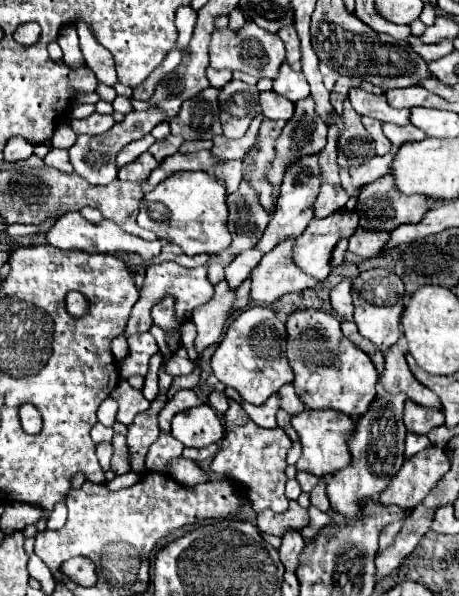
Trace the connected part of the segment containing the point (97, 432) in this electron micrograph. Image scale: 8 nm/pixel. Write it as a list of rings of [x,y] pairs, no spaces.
[[[100,422],[92,428],[92,440],[98,444],[98,442],[104,442],[104,440],[112,440],[112,434],[114,434],[114,428],[110,426],[102,426]]]

